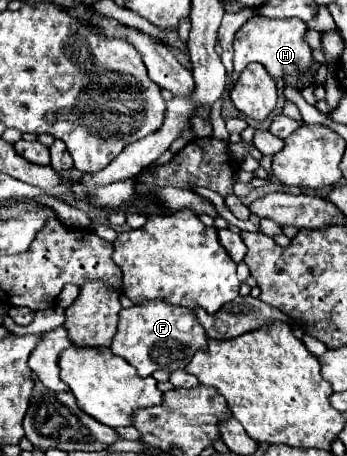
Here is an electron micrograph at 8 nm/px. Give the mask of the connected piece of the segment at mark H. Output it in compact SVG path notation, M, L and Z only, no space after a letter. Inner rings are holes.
M252 16L244 26L236 32L233 41L234 58L232 78L236 76L250 64L250 62L260 62L272 78L298 78L306 76L312 72L318 62L312 56L312 48L306 42L306 32L308 26L300 22L298 18L284 18L284 20L272 20L266 16Z

